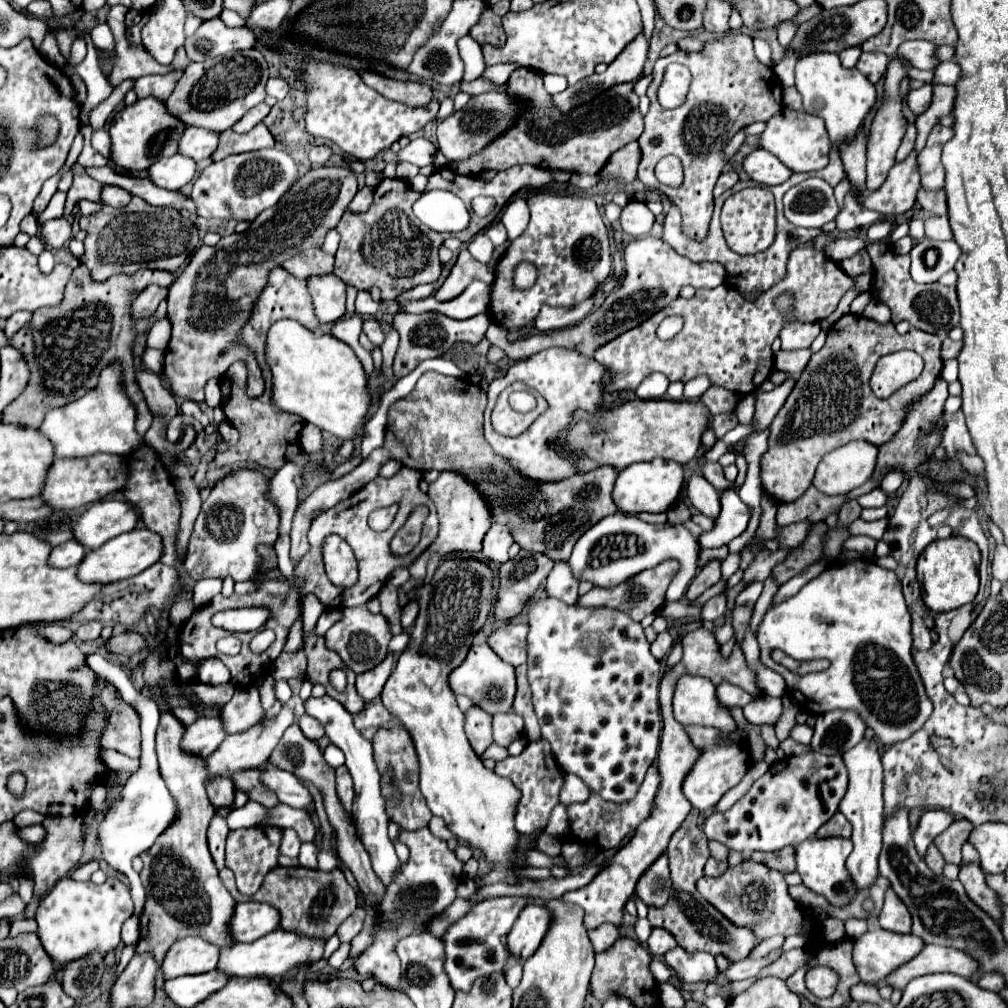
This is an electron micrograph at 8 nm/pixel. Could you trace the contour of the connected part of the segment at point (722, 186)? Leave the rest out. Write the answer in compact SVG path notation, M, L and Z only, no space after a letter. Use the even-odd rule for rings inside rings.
M725 171L725 173L721 173L721 177L719 177L717 185L715 185L713 195L715 195L715 197L719 197L723 191L731 189L737 181L739 181L739 177L737 177L737 173L735 173L735 171Z

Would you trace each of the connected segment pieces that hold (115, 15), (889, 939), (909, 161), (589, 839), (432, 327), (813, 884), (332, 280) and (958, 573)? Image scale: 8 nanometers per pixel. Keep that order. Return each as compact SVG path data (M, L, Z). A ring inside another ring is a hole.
M115 5L109 9L109 15L107 15L107 25L115 37L115 49L113 53L111 51L103 51L103 53L111 59L111 65L113 65L111 73L107 75L107 81L113 87L123 83L125 79L139 79L149 73L169 73L169 71L177 71L189 65L189 59L185 57L183 47L177 51L171 65L161 65L145 51L143 45L129 43L127 27L123 23L125 13L127 13L127 7Z
M871 929L853 941L853 965L865 983L877 983L891 971L911 961L925 943L913 933L901 935L887 929Z
M911 151L911 155L903 163L893 165L885 183L865 197L863 207L875 209L889 217L903 215L909 209L913 209L917 201L917 191L921 187L915 157L917 153Z
M651 767L647 771L647 777L643 781L643 785L639 787L639 793L627 801L627 803L611 803L611 801L605 801L601 799L597 793L591 793L591 797L585 801L585 803L575 803L575 805L569 805L567 811L569 811L569 819L571 819L571 839L579 841L579 843L595 843L599 845L601 849L613 849L613 847L619 847L619 843L637 829L637 825L641 821L645 821L645 817L649 817L651 813L651 807L653 807L653 799L657 795L657 789L659 789L659 773L655 767Z
M397 313L393 317L393 329L399 331L401 345L397 349L395 363L393 363L395 377L401 379L401 377L409 375L425 359L441 357L443 353L447 353L453 347L455 341L465 341L465 343L477 345L485 337L485 331L487 331L489 323L491 321L489 321L489 317L485 313L481 313L477 317L471 317L471 319L465 319L465 321L457 321L457 319L451 319L451 317L441 315L441 313L421 313L421 315Z
M813 837L797 845L797 873L801 875L803 885L815 891L817 895L823 895L835 907L849 905L857 893L857 887L853 885L853 879L845 869L845 861L849 853L851 853L851 841L841 837L833 837L833 839Z
M311 275L307 287L321 323L333 323L345 315L345 283L337 275Z
M947 537L933 541L917 561L917 579L921 585L923 601L935 613L953 611L965 603L971 603L979 591L977 563L981 555L975 543L965 537Z

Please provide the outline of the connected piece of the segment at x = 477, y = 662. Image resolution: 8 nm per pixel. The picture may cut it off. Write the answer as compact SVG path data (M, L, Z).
M483 643L483 645L471 645L463 665L453 669L449 675L449 687L455 695L467 695L477 707L487 711L489 715L493 713L507 713L513 709L513 697L515 697L515 669L513 665L501 661L493 649Z

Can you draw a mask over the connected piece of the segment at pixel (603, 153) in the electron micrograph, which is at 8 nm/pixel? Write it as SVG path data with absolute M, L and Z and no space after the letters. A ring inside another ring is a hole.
M519 68L511 73L507 81L507 93L513 93L513 97L525 101L525 113L521 115L521 119L517 119L517 125L513 125L513 129L505 133L505 137L497 137L493 145L487 145L485 149L481 149L481 153L469 157L469 161L453 161L451 169L461 175L479 175L483 167L505 171L513 165L529 163L541 169L597 175L611 153L639 139L639 135L643 133L639 97L633 91L633 85L637 81L639 79L613 85L597 95L593 101L571 109L569 113L561 113L557 105L553 105L553 97L547 95L547 91L543 89L543 74L535 69Z

